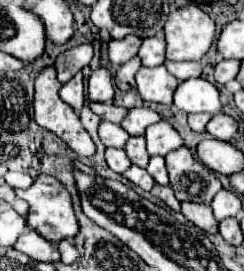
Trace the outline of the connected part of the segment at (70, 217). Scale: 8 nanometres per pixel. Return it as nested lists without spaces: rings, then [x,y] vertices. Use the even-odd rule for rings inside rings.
[[[40,175],[32,187],[28,189],[16,189],[16,195],[24,201],[28,201],[30,205],[30,213],[28,213],[28,225],[32,229],[36,229],[38,233],[42,233],[42,237],[46,237],[48,241],[62,241],[62,239],[68,239],[68,237],[76,237],[80,225],[78,225],[78,219],[74,215],[74,209],[72,209],[72,197],[70,193],[66,191],[66,187],[50,177],[50,175]]]

